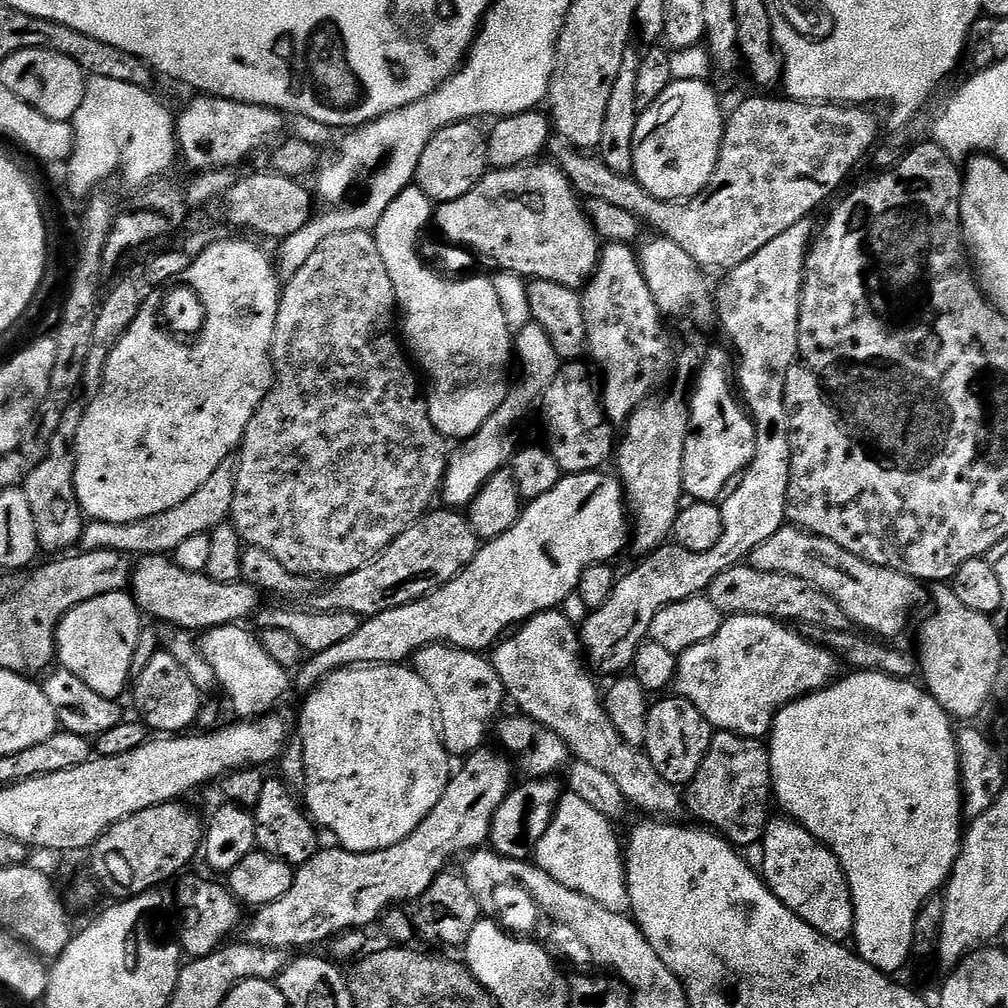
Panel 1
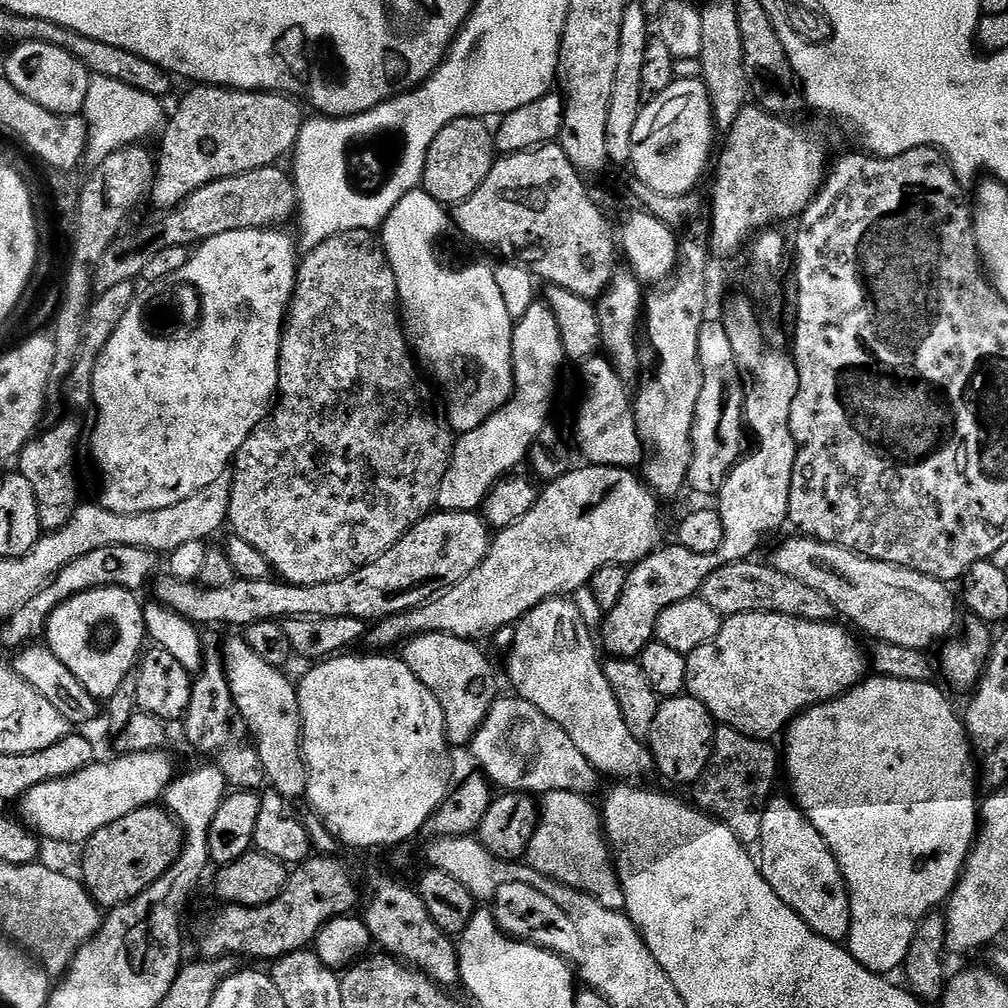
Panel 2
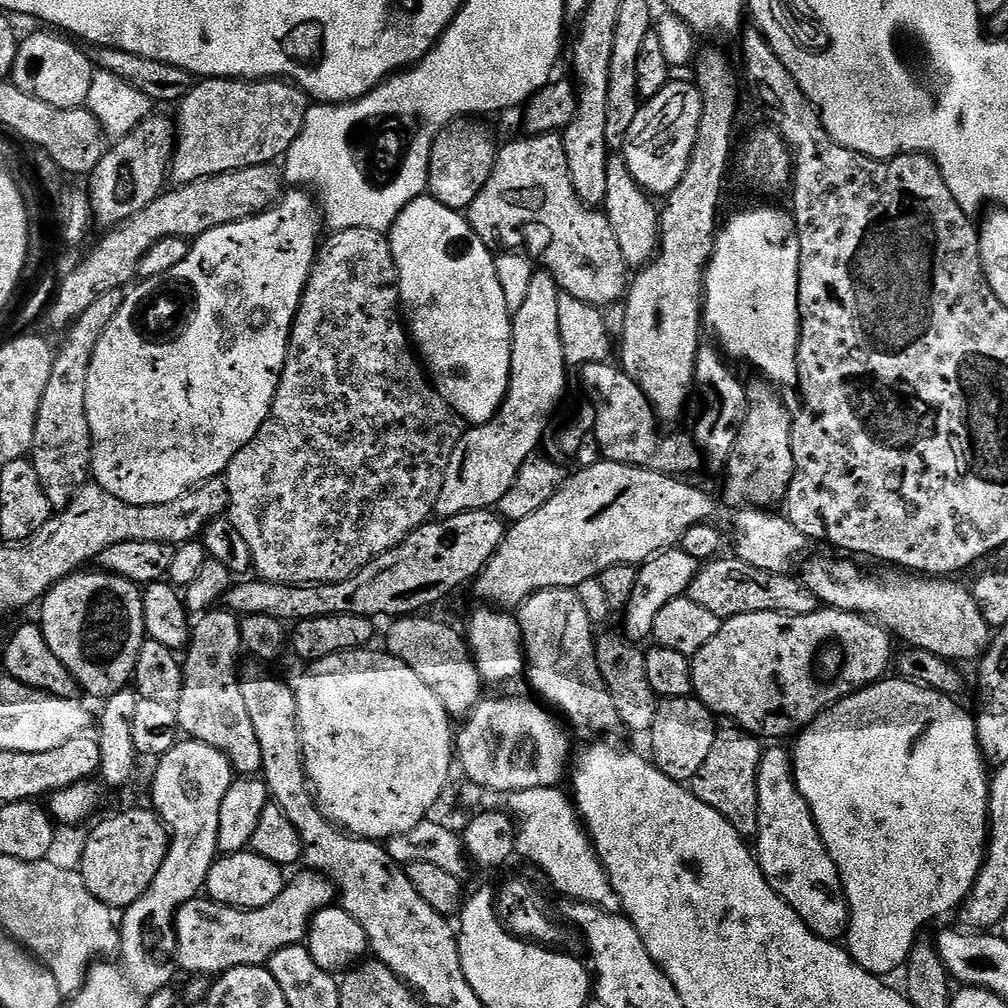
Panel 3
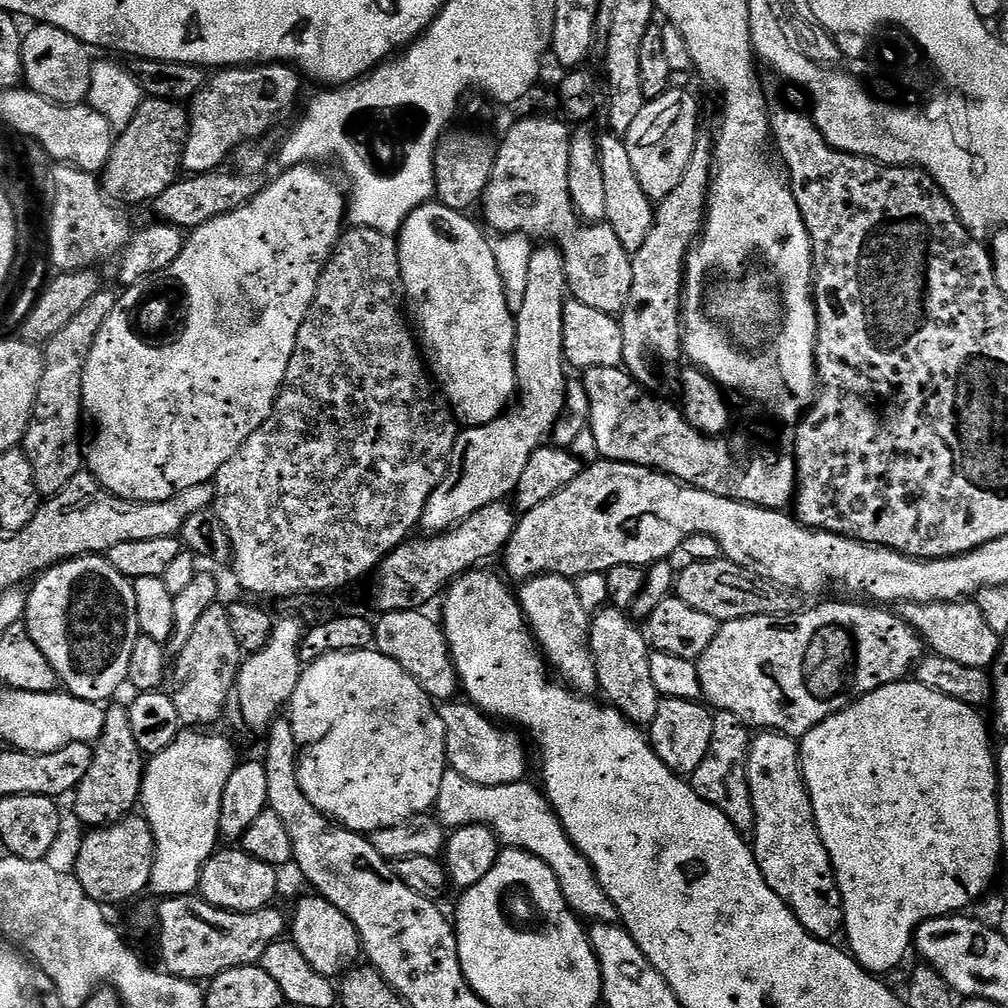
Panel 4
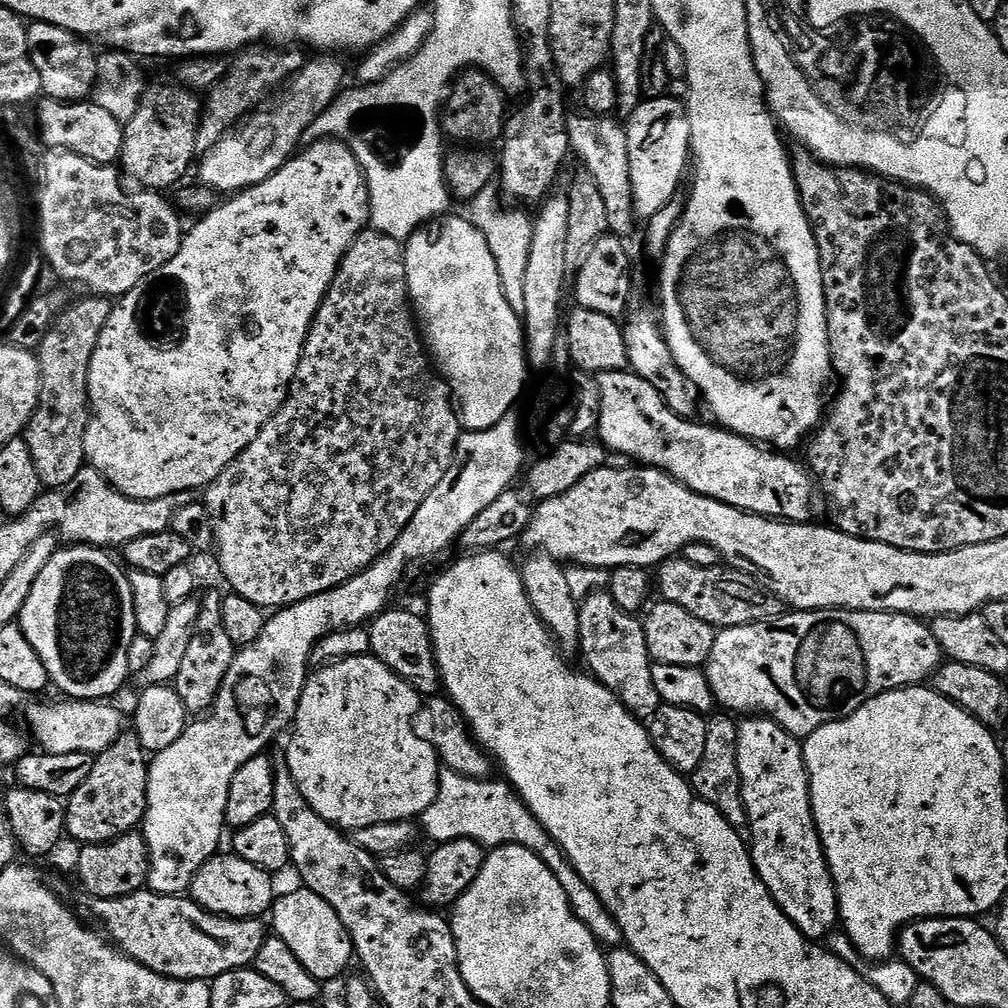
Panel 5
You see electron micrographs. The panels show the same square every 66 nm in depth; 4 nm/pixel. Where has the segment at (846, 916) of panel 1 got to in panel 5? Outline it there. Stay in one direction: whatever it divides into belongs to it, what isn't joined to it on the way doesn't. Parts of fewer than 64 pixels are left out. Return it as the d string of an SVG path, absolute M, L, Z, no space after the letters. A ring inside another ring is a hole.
M752 714L741 719L736 730L736 765L740 775L742 802L748 812L746 832L750 837L752 864L756 867L758 878L766 890L770 890L776 905L788 915L794 926L798 926L806 939L823 941L837 927L840 907L836 887L824 857L824 847L812 817L812 795L808 767L804 765L804 745L768 717Z

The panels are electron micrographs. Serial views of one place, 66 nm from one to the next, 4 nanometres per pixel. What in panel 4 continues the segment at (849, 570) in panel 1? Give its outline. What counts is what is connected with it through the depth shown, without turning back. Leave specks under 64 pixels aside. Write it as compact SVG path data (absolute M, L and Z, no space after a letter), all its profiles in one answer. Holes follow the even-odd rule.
M943 600L933 604L905 604L902 608L905 622L919 635L925 645L928 644L935 655L962 662L962 666L991 669L996 655L1000 652L1002 638L982 618L982 610L974 602L964 600Z

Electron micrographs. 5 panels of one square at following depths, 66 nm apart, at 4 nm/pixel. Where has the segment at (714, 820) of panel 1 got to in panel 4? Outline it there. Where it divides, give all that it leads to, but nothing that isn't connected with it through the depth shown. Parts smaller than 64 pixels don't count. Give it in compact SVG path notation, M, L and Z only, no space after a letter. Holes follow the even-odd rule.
M719 710L712 712L712 733L710 734L710 746L706 758L698 766L698 770L690 773L692 789L710 806L722 810L726 818L741 834L748 834L756 827L752 799L748 793L748 769L746 757L750 743L750 732L740 719L729 712Z

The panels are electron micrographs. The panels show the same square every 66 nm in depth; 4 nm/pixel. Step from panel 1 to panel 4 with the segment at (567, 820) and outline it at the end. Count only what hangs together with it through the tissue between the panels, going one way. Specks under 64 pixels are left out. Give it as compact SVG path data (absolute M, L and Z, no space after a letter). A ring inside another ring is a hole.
M451 770L445 771L442 790L434 805L434 815L445 829L455 830L471 824L484 824L495 834L501 845L520 848L534 854L554 870L558 886L566 898L568 907L577 916L597 924L615 924L620 915L600 883L596 881L588 859L570 842L556 811L548 804L548 797L539 787L527 782L500 786L480 786L466 781Z

